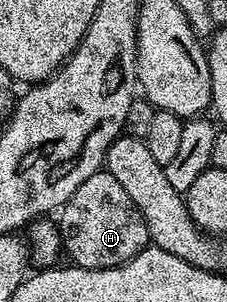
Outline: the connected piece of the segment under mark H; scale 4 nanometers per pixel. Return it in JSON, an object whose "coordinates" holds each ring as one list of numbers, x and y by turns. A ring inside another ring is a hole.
{"coordinates":[[105,168,98,170,66,201,56,218,58,233,62,236,65,257,75,266,112,268,122,266,132,256,151,245,150,233,144,224,144,216,132,204,128,192]]}

